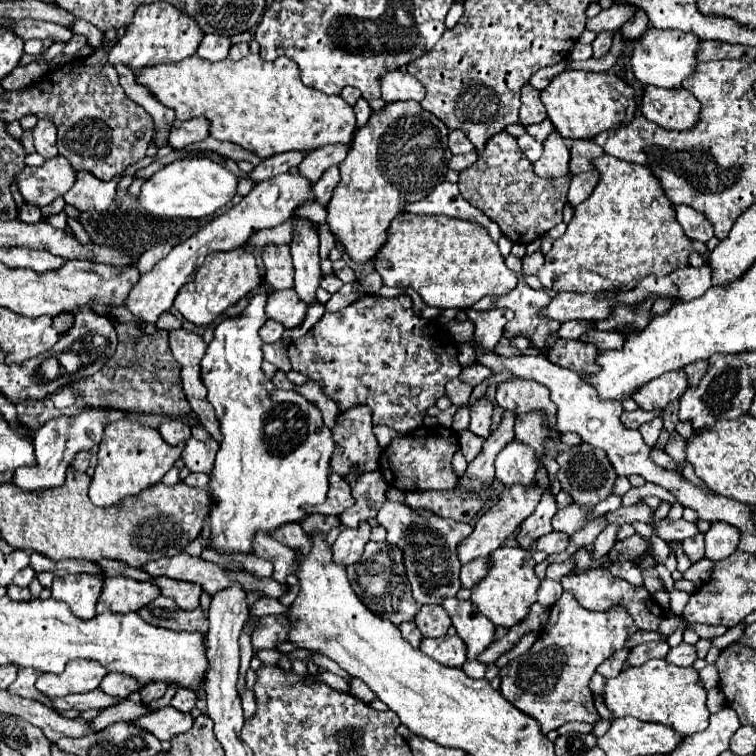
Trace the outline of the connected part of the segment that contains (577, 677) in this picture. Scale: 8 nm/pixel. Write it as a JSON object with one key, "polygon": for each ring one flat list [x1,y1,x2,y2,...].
{"polygon":[[563,592,563,596,549,608,547,626,531,650,499,670,501,694,515,708,539,720,543,734,573,720,595,724,599,714,593,706,589,680,595,674,595,668,617,650,625,648,633,634,637,634,637,626,631,614,625,612,625,606,611,606,607,612,591,612,569,592]]}

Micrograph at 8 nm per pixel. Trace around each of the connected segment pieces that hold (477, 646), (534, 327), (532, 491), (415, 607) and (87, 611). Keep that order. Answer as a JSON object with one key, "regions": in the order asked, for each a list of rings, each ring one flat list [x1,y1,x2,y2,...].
{"regions":[[[445,598,441,606,447,610,459,638,467,646,467,660,477,660,477,656,495,640,493,622,485,618,471,600,463,602,457,598]],[[519,278,519,284,517,288,511,292,511,294,505,294,505,296,492,297,485,296,473,306,474,310,489,310,492,308,511,308,515,312,515,318,511,322,507,322,505,330,511,332,511,334,519,334,523,338,527,338,531,342,531,348,537,348,545,358,549,356,549,346,553,346,553,342,559,340,557,336,557,330,559,330,559,322,553,322,549,318,543,318,540,314,540,310,547,306,551,302,551,297,544,290,534,290,531,286,527,286,523,282,523,278]],[[511,486,511,488,505,488,501,500,499,500,489,512,485,512,485,514,477,520,473,532,457,546,457,558,459,558,459,562,461,562,461,564,467,564,467,562,473,562,473,560,477,560,477,558,485,558,485,556,489,556,495,548,499,548,499,546,503,544,503,540,505,540,509,534,513,534,513,532,519,528,519,524,535,510,537,502,541,500,541,492,543,492,543,490,537,488,537,486,529,486,529,488,525,488,525,486]],[[369,542,365,546,365,552,359,562,351,564,347,568,349,582,355,590,355,594,361,598,361,602,377,616,393,622,399,626,401,622,409,622,419,612,421,604,415,602,411,590,409,590,409,578,405,578,405,564,401,556,401,548,393,546,391,542]],[[79,574,79,576,57,576,51,586,51,596,55,600,63,600,69,604,71,612,77,618,93,618,95,616,95,602,101,594,101,578]]]}

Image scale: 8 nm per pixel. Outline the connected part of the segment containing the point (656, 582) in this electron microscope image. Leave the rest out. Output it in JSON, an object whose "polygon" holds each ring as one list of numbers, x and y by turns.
{"polygon":[[651,568,651,570,641,570,641,572,643,572,643,578,645,578,645,588,647,588,649,592,655,592,655,590,661,590,661,588,663,588,663,584,661,584,655,568]]}

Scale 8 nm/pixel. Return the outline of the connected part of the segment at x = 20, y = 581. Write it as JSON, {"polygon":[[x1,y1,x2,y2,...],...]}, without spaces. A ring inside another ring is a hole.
{"polygon":[[27,566,27,568,23,568,23,570,13,578,13,584,21,586,21,588,27,588,35,576,37,576,37,572,35,572,31,566]]}

